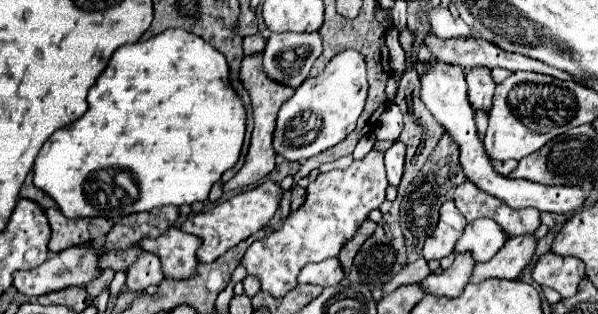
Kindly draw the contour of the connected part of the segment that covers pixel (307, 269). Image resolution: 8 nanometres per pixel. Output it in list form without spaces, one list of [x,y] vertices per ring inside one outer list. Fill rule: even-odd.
[[[328,258],[318,264],[306,264],[298,274],[298,284],[318,284],[322,288],[336,286],[342,280],[344,272],[342,266],[338,264],[338,258]]]

